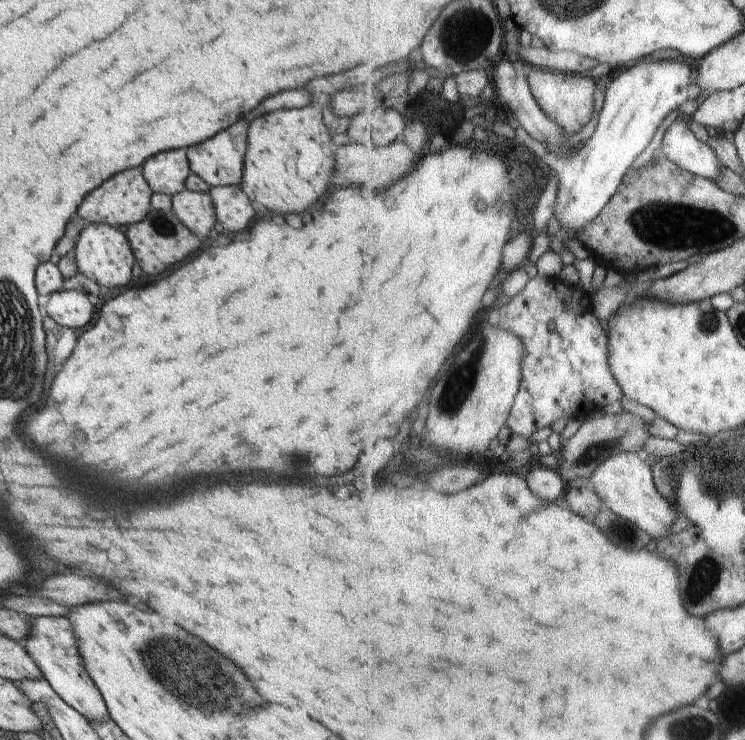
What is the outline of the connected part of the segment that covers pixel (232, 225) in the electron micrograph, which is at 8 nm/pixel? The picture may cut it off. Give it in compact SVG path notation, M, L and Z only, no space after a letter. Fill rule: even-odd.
M240 186L212 188L212 204L216 221L230 232L246 230L256 214L257 207L246 197Z

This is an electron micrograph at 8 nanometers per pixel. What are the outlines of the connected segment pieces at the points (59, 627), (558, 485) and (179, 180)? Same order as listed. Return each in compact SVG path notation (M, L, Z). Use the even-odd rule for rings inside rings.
M30 617L30 634L23 646L36 662L36 666L42 670L43 678L68 706L74 708L88 722L102 721L110 717L100 690L82 664L77 636L74 636L72 624L67 617Z
M543 465L542 468L536 468L527 476L532 492L540 496L542 500L550 502L560 501L568 492L568 480L560 470L554 470L550 466Z
M171 149L148 158L141 172L152 193L163 193L171 198L185 190L186 178L191 174L184 149Z

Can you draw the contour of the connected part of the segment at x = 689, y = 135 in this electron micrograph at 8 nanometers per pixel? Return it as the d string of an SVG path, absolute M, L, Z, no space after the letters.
M684 115L668 127L660 154L699 176L718 181L723 174L717 152L698 138Z

